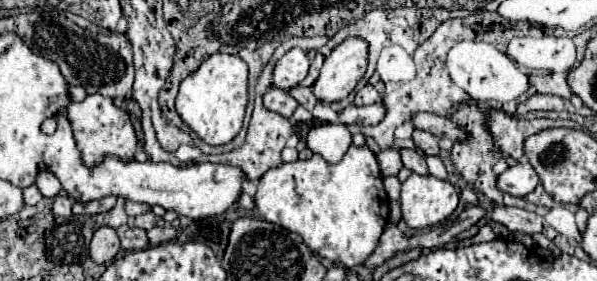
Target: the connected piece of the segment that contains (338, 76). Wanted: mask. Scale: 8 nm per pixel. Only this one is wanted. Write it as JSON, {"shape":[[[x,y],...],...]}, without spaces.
{"shape":[[[349,37],[333,49],[321,67],[313,85],[313,95],[321,103],[335,103],[345,99],[361,81],[367,69],[367,47],[363,39]]]}

